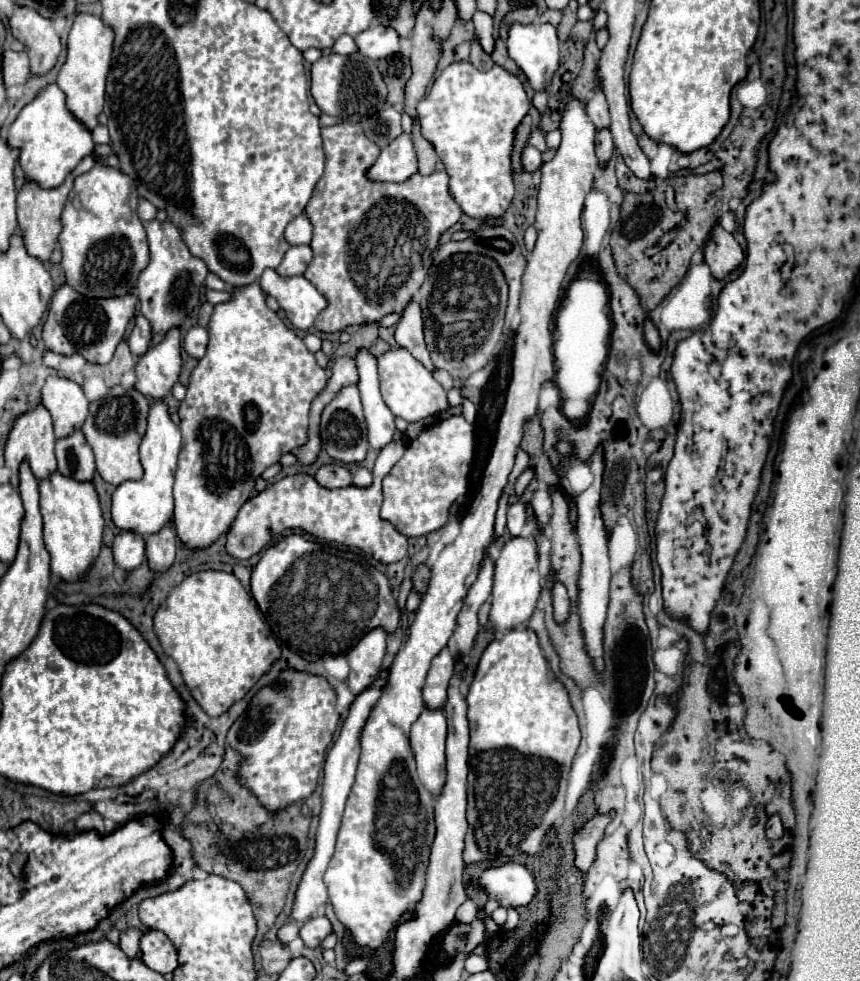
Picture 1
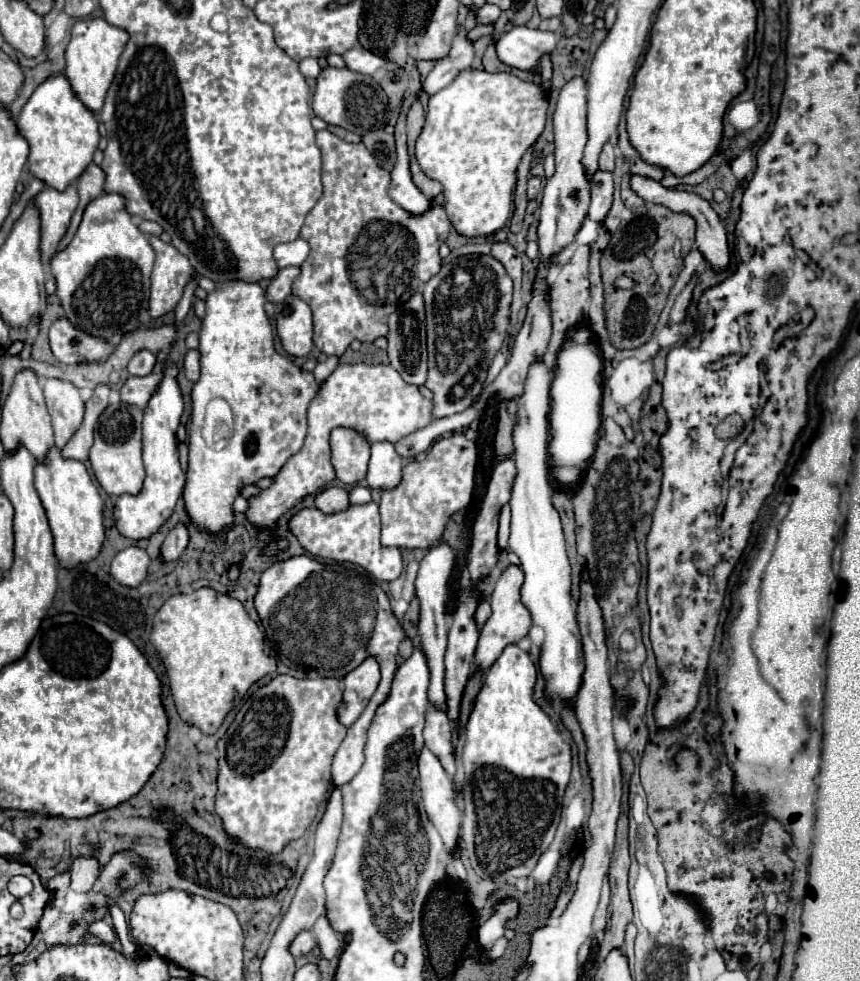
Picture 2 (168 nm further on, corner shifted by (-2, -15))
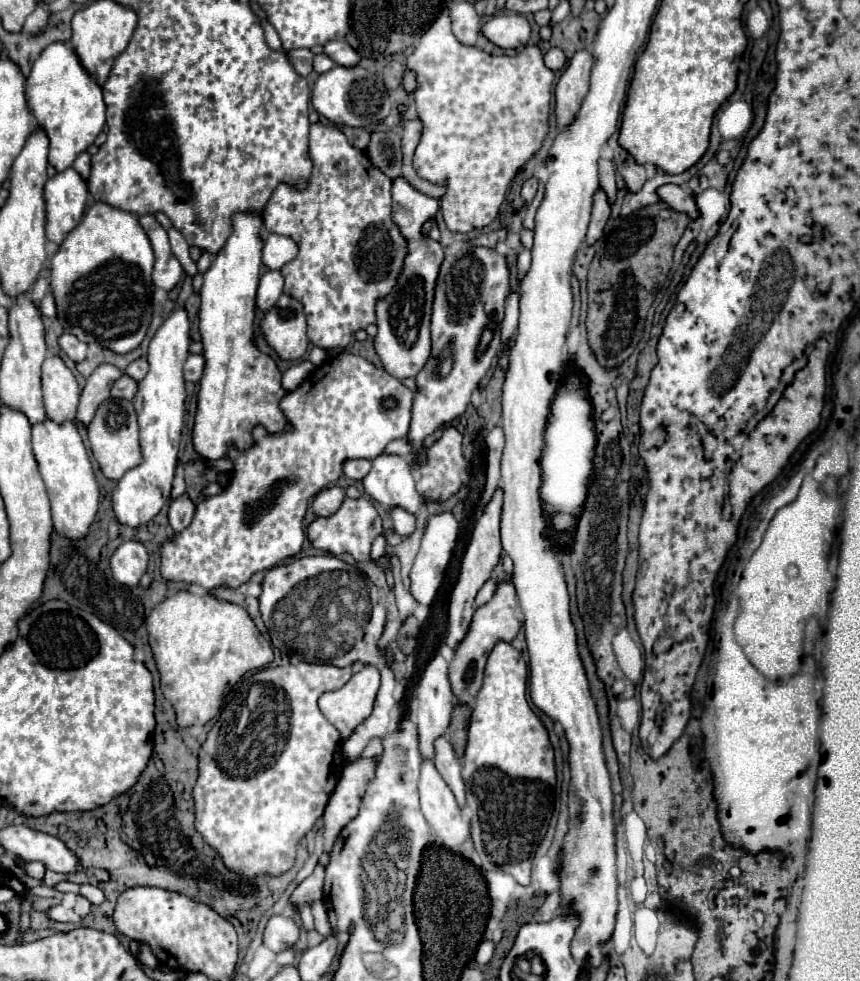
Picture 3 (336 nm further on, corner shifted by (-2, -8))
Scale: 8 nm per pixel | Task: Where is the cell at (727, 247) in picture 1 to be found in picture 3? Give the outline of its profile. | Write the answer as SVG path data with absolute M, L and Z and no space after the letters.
M663 184L657 188L657 196L675 212L685 212L689 214L691 220L695 220L699 216L699 210L695 206L695 200L681 188L675 184Z

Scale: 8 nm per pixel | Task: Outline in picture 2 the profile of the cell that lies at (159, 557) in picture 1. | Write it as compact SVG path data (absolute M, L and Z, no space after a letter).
M179 523L175 525L169 535L165 537L163 545L161 545L161 555L165 561L175 561L187 547L189 543L189 531L187 531L187 525Z

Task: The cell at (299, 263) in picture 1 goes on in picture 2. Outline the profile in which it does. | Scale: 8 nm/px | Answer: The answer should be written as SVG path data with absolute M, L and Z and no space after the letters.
M285 267L281 269L265 289L265 311L269 317L273 317L275 305L283 303L283 299L291 293L293 279L299 275L299 267Z

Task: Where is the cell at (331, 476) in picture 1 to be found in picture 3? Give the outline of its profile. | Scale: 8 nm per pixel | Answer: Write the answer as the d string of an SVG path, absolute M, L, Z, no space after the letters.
M329 486L315 496L313 510L317 516L331 516L339 510L343 500L345 500L345 490L341 486Z

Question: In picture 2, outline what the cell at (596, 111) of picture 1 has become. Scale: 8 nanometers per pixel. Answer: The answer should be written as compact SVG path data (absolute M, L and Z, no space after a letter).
M607 141L599 157L599 169L613 173L613 167L615 167L615 151L613 151L613 143Z

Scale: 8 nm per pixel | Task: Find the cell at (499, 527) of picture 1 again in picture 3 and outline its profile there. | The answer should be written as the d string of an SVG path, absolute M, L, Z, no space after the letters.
M499 426L493 428L487 434L485 444L487 444L487 484L485 484L485 492L481 498L481 508L487 506L487 502L493 498L495 490L499 488L499 480L501 480L499 464L501 464L501 456L503 456L503 448L505 448L503 430Z

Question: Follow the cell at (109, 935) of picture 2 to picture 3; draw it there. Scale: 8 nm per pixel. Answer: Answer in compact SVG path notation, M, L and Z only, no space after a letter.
M61 904L53 906L53 908L47 912L47 916L53 918L53 920L59 920L59 922L73 922L73 924L77 924L77 926L83 922L83 918L81 918L79 914L75 914L75 910L65 908L65 906L61 906Z

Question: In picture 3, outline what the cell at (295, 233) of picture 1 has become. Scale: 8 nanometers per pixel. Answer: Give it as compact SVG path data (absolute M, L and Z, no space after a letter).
M267 234L263 246L263 264L271 270L277 270L291 262L299 254L299 246L293 238L281 234Z

